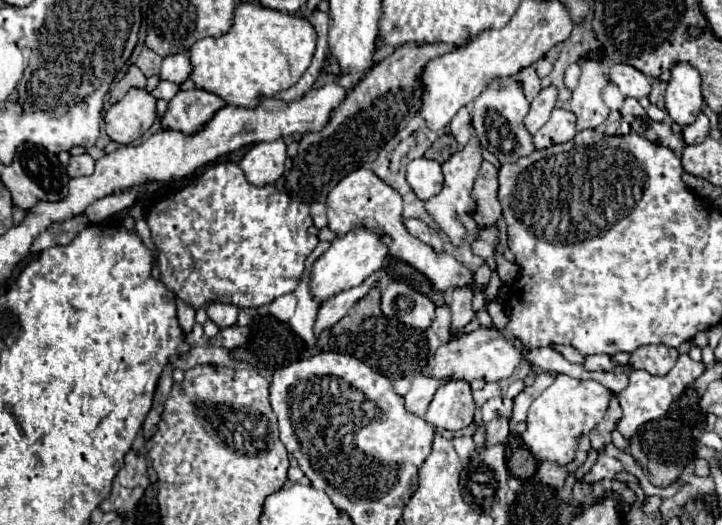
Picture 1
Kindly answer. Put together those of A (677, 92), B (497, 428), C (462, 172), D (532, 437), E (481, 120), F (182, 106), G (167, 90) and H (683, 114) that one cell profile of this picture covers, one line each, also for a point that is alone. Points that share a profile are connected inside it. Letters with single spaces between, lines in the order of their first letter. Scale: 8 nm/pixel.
A H
B
C
D
E
F
G

